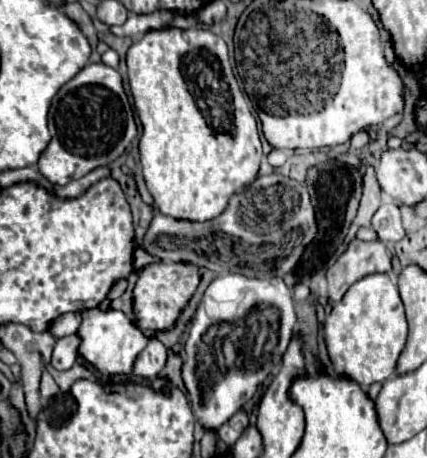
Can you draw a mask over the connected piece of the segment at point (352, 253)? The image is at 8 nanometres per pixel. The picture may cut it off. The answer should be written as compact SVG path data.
M351 241L349 249L327 271L329 299L341 301L347 289L373 273L391 273L391 253L381 241Z

